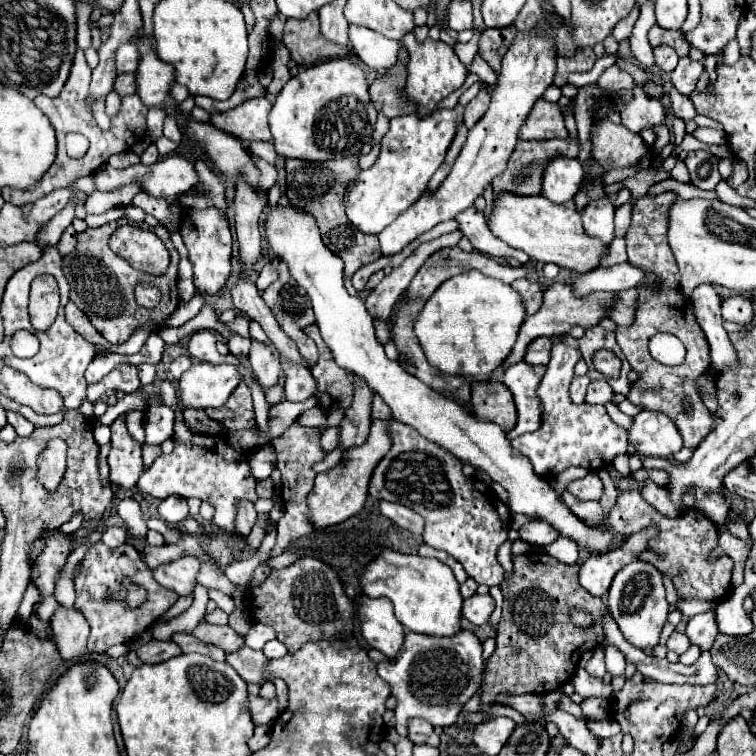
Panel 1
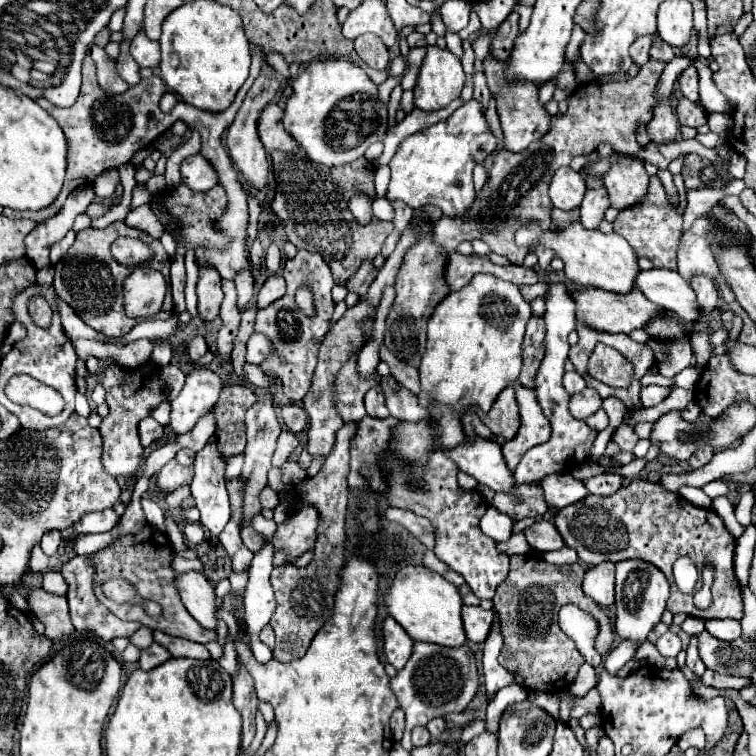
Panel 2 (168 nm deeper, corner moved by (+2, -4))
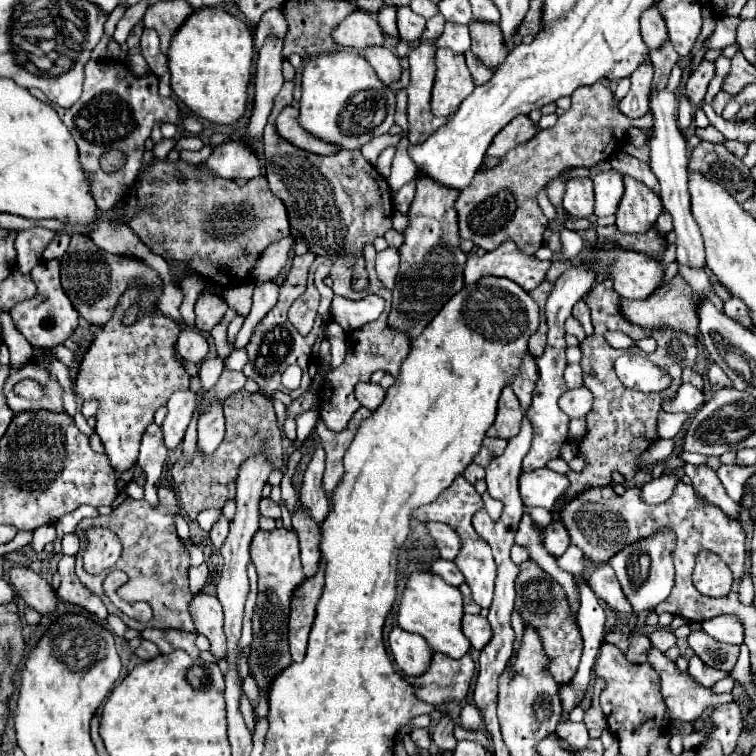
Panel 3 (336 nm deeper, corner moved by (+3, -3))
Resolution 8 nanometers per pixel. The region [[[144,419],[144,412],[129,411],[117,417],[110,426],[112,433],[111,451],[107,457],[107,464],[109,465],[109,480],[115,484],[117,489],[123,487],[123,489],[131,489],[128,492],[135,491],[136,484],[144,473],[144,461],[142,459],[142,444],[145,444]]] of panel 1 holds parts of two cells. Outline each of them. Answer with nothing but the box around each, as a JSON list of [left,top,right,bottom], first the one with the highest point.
[[124,411,145,444],[107,415,144,492]]

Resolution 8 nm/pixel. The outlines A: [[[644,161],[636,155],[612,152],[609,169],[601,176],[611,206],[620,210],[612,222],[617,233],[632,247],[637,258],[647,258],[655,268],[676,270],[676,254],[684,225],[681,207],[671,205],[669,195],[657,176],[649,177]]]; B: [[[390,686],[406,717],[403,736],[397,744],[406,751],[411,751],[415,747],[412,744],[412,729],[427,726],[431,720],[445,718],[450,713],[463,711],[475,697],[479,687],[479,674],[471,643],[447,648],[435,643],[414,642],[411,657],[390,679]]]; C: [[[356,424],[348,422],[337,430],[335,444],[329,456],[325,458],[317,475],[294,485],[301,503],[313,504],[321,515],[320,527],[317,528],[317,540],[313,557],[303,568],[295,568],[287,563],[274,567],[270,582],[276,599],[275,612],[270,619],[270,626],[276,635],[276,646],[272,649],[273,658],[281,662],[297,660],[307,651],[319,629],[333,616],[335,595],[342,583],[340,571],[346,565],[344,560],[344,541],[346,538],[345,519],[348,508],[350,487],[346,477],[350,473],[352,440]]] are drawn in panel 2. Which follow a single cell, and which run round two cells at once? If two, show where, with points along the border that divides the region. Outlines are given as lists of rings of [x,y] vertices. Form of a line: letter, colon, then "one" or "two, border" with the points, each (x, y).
A: two, border (650, 177), (647, 191), (635, 203), (620, 210)
B: one
C: one

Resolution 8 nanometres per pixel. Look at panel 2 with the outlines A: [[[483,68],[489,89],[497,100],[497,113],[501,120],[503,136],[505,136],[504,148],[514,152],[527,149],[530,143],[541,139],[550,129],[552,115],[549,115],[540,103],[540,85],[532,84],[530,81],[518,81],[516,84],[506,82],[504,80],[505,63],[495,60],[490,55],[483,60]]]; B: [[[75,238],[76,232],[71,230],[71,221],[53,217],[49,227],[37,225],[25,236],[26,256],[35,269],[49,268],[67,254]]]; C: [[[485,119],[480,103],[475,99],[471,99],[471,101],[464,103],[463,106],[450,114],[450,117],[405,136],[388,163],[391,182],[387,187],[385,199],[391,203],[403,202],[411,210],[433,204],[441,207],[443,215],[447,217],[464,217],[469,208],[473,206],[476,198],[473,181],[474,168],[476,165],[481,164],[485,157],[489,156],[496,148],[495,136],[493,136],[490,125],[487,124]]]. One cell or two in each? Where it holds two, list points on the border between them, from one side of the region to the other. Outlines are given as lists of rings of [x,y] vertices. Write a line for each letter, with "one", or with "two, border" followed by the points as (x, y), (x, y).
A: one
B: two, border (70, 229), (49, 249), (49, 258), (52, 264)
C: one

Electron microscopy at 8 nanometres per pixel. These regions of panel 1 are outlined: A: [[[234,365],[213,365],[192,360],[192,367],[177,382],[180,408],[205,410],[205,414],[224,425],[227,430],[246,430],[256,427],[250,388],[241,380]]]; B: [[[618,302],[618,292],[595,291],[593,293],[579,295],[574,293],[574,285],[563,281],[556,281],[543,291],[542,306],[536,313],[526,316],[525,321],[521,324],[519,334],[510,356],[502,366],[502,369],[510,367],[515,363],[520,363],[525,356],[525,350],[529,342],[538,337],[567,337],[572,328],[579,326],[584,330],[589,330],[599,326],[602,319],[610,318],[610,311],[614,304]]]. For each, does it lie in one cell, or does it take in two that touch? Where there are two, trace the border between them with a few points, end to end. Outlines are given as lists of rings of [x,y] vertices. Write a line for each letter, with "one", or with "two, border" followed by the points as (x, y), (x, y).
A: two, border (241, 380), (221, 405), (209, 407), (205, 410)
B: one

